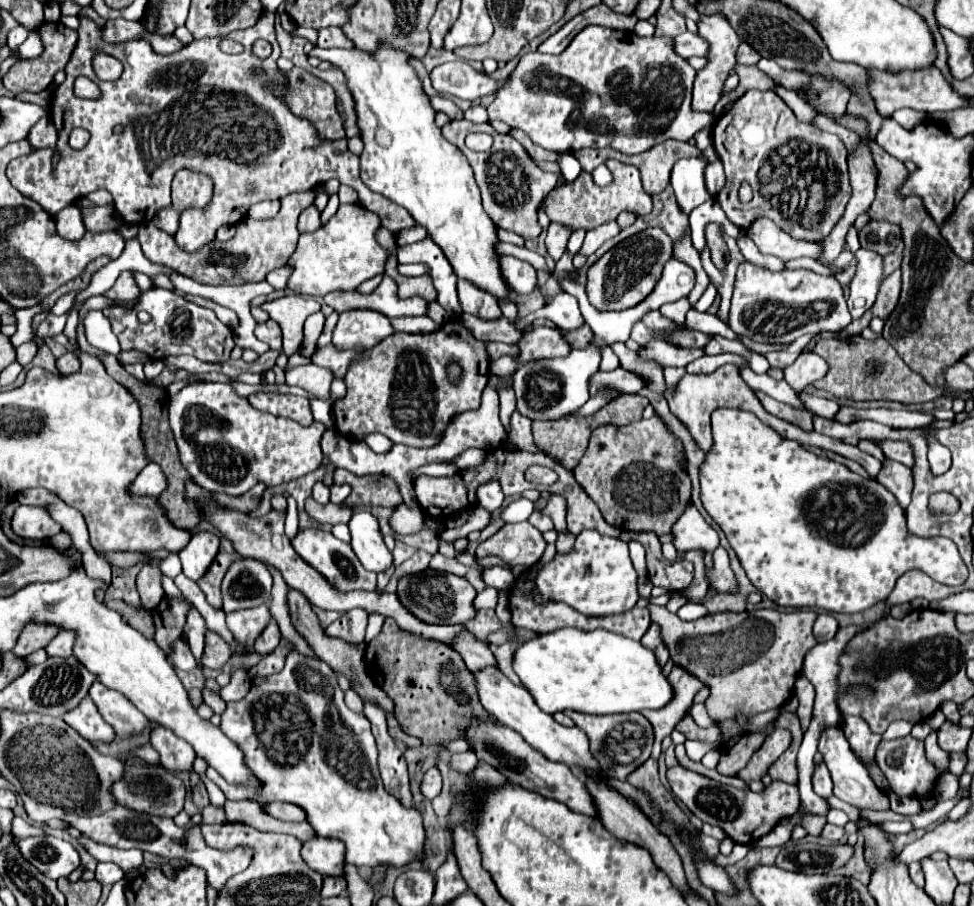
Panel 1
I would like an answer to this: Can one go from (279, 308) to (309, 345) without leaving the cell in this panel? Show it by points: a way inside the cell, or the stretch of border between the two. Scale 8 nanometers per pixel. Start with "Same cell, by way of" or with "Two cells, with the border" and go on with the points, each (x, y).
Two cells, with the border (300, 350), (304, 338), (303, 328), (305, 322), (314, 313), (321, 311)

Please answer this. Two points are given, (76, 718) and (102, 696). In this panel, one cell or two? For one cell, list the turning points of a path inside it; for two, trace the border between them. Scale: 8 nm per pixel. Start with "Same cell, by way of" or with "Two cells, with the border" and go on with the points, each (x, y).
Two cells, with the border (88, 696), (96, 704), (102, 717), (114, 728), (115, 734)

